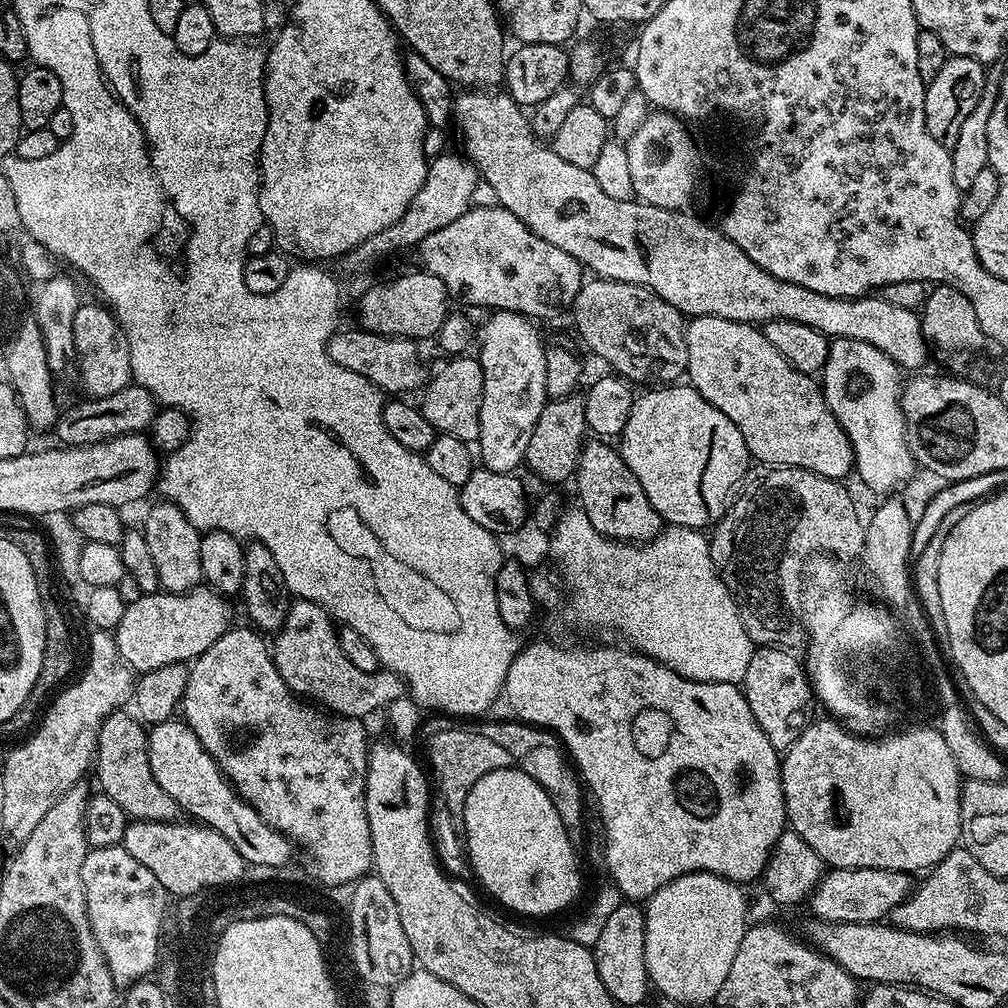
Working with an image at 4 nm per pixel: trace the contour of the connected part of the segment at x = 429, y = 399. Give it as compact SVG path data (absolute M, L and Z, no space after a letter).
M465 354L445 359L440 369L431 373L422 389L426 422L434 426L437 433L453 436L459 440L476 442L480 439L480 415L482 414L482 366L475 355Z

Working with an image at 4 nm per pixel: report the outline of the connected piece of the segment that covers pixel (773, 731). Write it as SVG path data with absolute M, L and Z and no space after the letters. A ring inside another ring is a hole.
M766 646L757 647L750 658L750 666L746 666L742 691L750 706L750 714L754 714L754 722L758 722L762 734L770 738L770 746L787 750L808 727L808 703L813 703L814 695L805 665L799 659L771 652Z

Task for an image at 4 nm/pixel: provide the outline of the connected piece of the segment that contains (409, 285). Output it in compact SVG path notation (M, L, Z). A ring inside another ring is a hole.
M427 270L419 271L408 272L405 276L390 281L389 284L376 284L373 288L366 289L364 297L360 300L359 327L365 328L368 332L377 332L383 336L405 336L407 340L417 342L424 342L427 336L428 339L435 337L436 332L442 326L442 322L448 317L450 297L446 286L442 286L442 278L434 278L434 274L430 274Z

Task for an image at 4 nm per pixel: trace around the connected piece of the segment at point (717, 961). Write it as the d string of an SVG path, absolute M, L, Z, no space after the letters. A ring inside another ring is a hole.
M691 872L649 896L646 922L646 970L651 987L676 1004L707 1006L722 990L726 974L749 927L745 889L709 872Z

